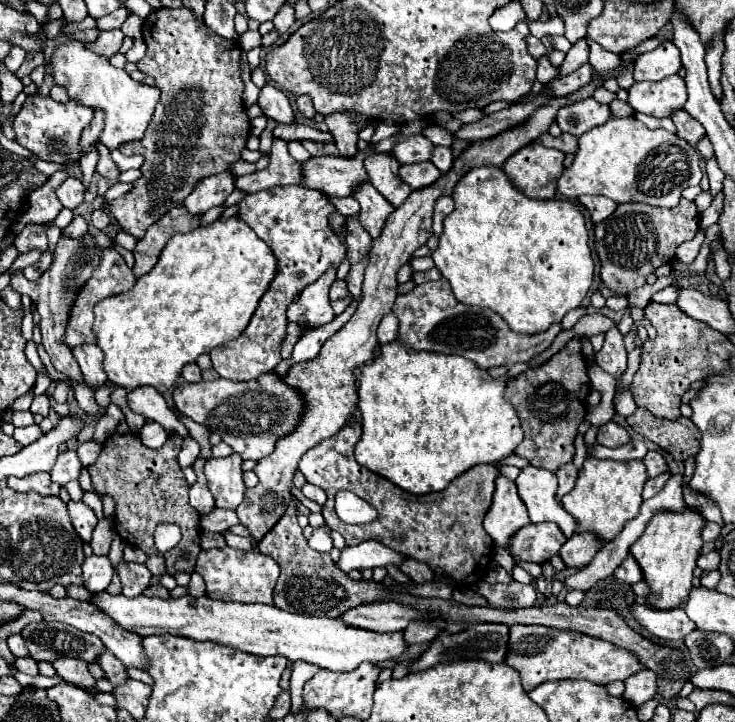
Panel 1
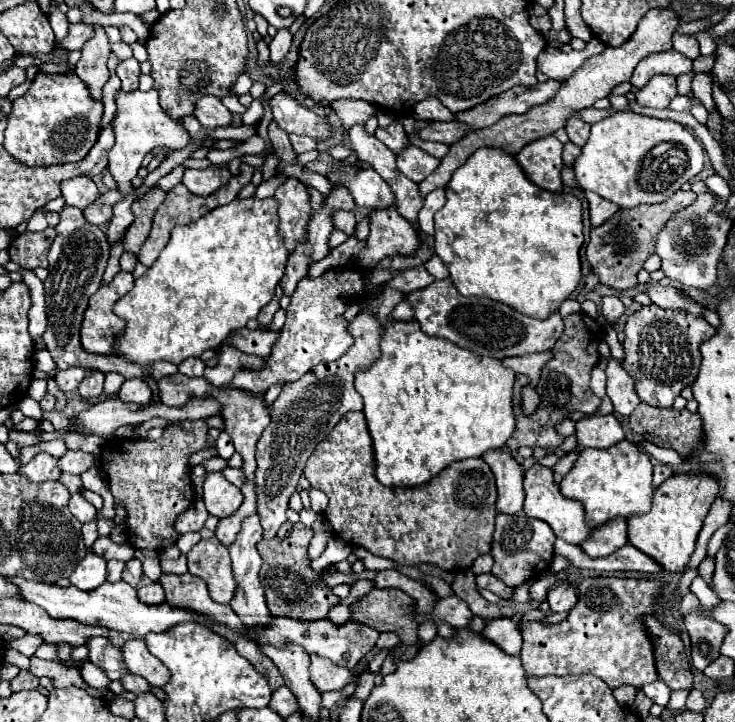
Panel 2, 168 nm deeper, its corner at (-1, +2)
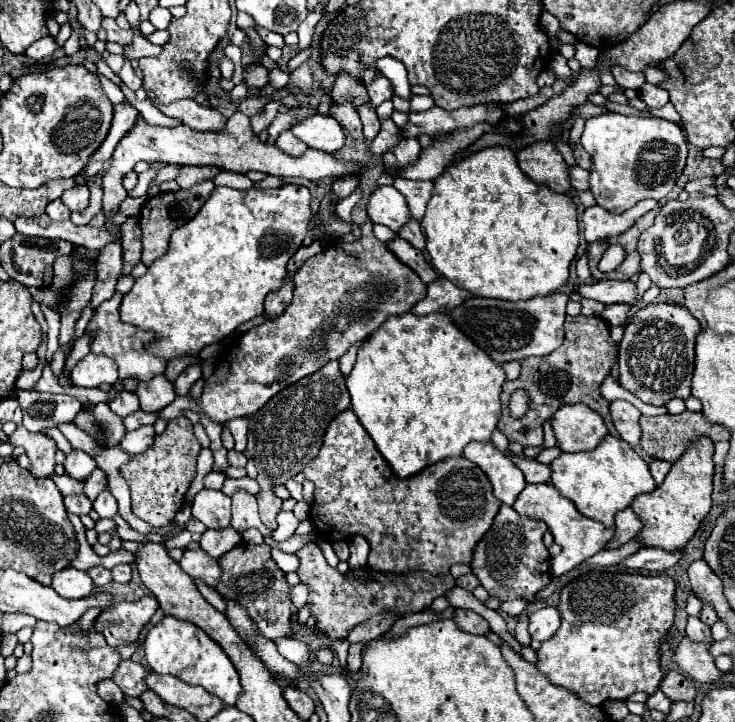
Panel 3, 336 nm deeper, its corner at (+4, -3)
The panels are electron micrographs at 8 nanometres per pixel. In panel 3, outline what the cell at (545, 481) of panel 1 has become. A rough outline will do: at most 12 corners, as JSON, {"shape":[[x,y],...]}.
{"shape":[[551,483],[527,485],[513,509],[545,521],[563,575],[613,537]]}

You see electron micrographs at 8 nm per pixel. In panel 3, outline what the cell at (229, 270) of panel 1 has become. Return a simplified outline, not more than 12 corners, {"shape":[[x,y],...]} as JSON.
{"shape":[[217,187],[123,295],[147,353],[265,313],[309,189]]}

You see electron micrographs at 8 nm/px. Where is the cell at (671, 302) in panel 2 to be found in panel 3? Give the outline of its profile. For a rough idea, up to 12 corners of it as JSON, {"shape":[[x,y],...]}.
{"shape":[[597,281],[579,293],[605,305],[639,303],[633,281]]}

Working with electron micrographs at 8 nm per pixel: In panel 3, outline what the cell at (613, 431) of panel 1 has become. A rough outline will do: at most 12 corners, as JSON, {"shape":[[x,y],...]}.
{"shape":[[567,405],[551,419],[559,449],[593,451],[609,435],[601,415]]}

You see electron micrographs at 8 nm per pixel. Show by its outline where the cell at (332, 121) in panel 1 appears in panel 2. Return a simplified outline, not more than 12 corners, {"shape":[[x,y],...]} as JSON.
{"shape":[[344,98],[330,106],[346,130],[366,124],[376,106],[366,100]]}

